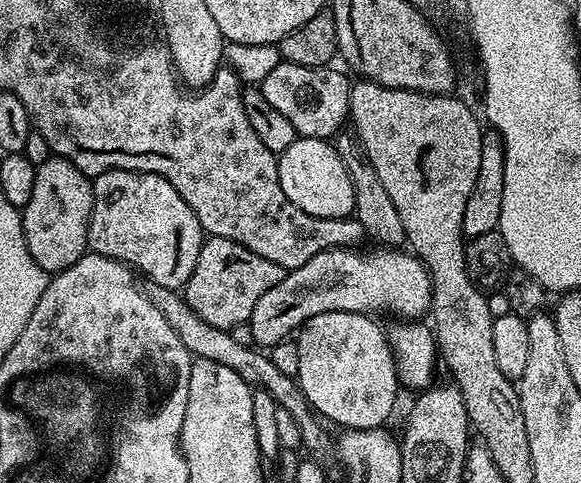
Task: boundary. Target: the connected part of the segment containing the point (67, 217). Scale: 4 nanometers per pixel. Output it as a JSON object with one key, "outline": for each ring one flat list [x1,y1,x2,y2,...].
{"outline":[[50,156,36,166,32,199,20,210,28,251,44,272,51,275,72,267,88,252,88,227,94,206,94,186,75,165,63,157]]}

